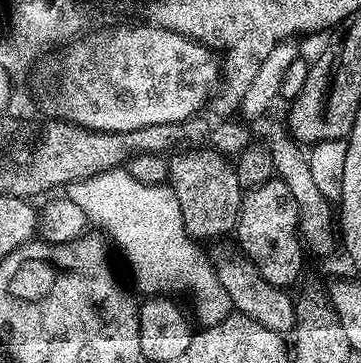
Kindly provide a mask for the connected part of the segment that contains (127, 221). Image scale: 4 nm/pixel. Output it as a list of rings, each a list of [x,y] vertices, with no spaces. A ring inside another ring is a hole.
[[[126,167],[109,168],[96,176],[84,180],[75,180],[66,185],[65,194],[86,214],[88,221],[97,224],[104,233],[112,232],[131,272],[135,275],[135,284],[148,297],[155,298],[160,294],[184,292],[191,299],[191,308],[202,327],[208,328],[225,317],[231,315],[233,307],[229,295],[218,281],[216,265],[202,252],[200,245],[187,233],[185,222],[181,218],[181,206],[177,202],[177,194],[167,184],[146,184],[137,182]]]

